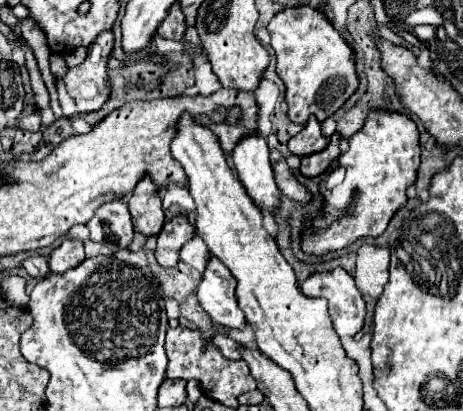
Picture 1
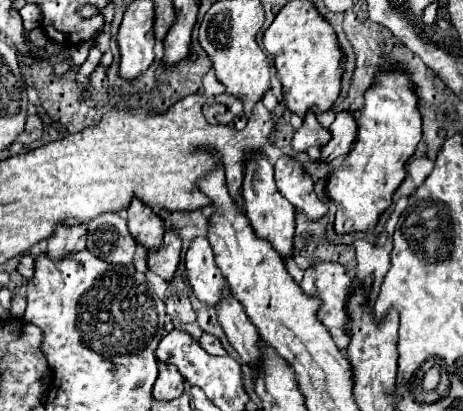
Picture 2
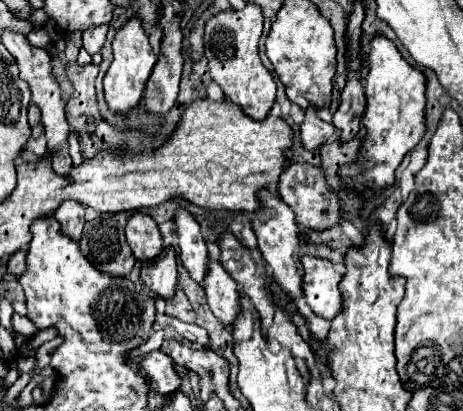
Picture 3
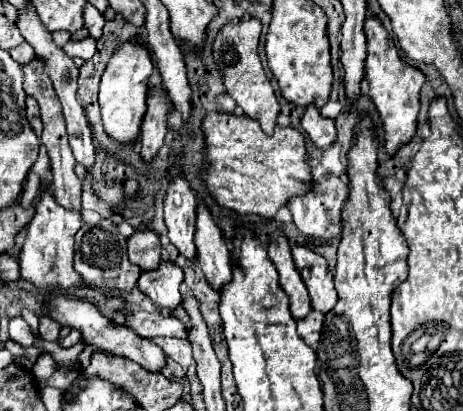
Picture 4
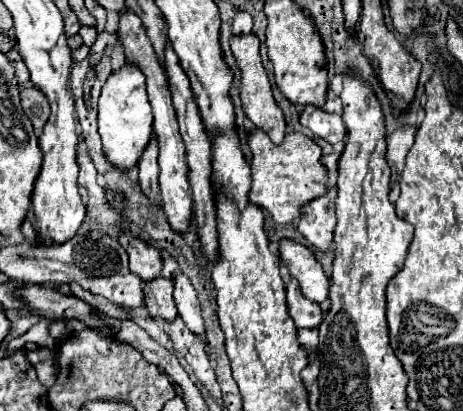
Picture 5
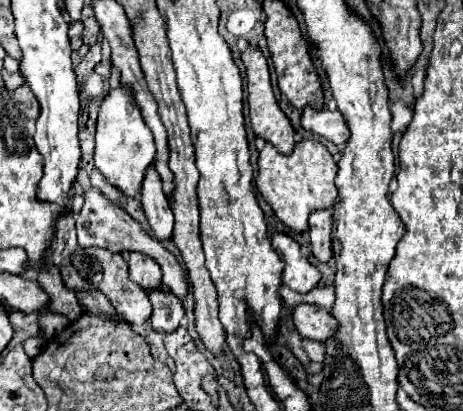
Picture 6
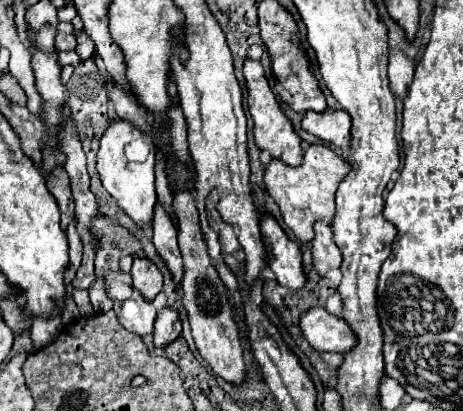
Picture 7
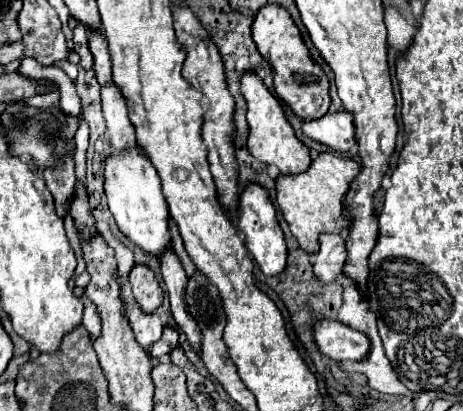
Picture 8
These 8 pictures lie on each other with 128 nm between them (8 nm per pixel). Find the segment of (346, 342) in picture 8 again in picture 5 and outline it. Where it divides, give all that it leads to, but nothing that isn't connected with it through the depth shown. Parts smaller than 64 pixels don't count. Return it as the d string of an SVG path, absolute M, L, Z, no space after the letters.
M296 280L288 282L286 292L288 292L288 310L290 310L290 316L296 324L296 328L308 328L308 330L318 328L324 318L320 304L304 298L298 290Z

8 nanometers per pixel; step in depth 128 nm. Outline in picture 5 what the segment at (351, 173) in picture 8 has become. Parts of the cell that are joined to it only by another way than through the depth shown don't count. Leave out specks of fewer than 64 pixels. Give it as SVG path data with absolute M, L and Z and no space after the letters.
M256 130L250 136L252 150L252 190L250 200L266 208L276 224L292 224L300 218L300 210L328 192L328 170L322 164L322 148L304 134L288 134L282 144L272 144L268 134Z

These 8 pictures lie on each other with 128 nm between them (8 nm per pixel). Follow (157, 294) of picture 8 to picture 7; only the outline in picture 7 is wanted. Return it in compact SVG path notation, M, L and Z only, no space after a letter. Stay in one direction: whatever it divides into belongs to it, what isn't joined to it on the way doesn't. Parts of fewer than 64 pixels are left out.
M140 256L134 258L132 280L134 280L134 288L148 302L152 302L156 298L156 294L162 290L162 272L148 258L140 258Z

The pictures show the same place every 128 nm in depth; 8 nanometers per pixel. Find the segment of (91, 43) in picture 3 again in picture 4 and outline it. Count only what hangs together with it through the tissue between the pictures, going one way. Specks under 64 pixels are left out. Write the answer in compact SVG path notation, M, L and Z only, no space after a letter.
M86 4L84 6L84 28L90 32L92 38L100 38L102 34L102 26L104 26L104 16L92 6L92 4Z

